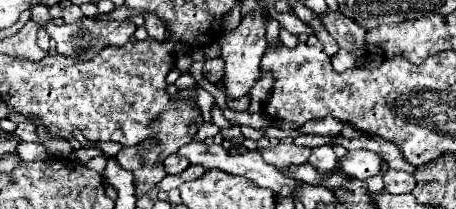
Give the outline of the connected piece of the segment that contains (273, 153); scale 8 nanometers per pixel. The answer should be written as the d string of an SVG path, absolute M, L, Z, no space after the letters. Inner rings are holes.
M277 144L273 148L259 150L263 160L275 168L287 168L291 164L305 164L313 152L309 146L295 146L295 144Z

